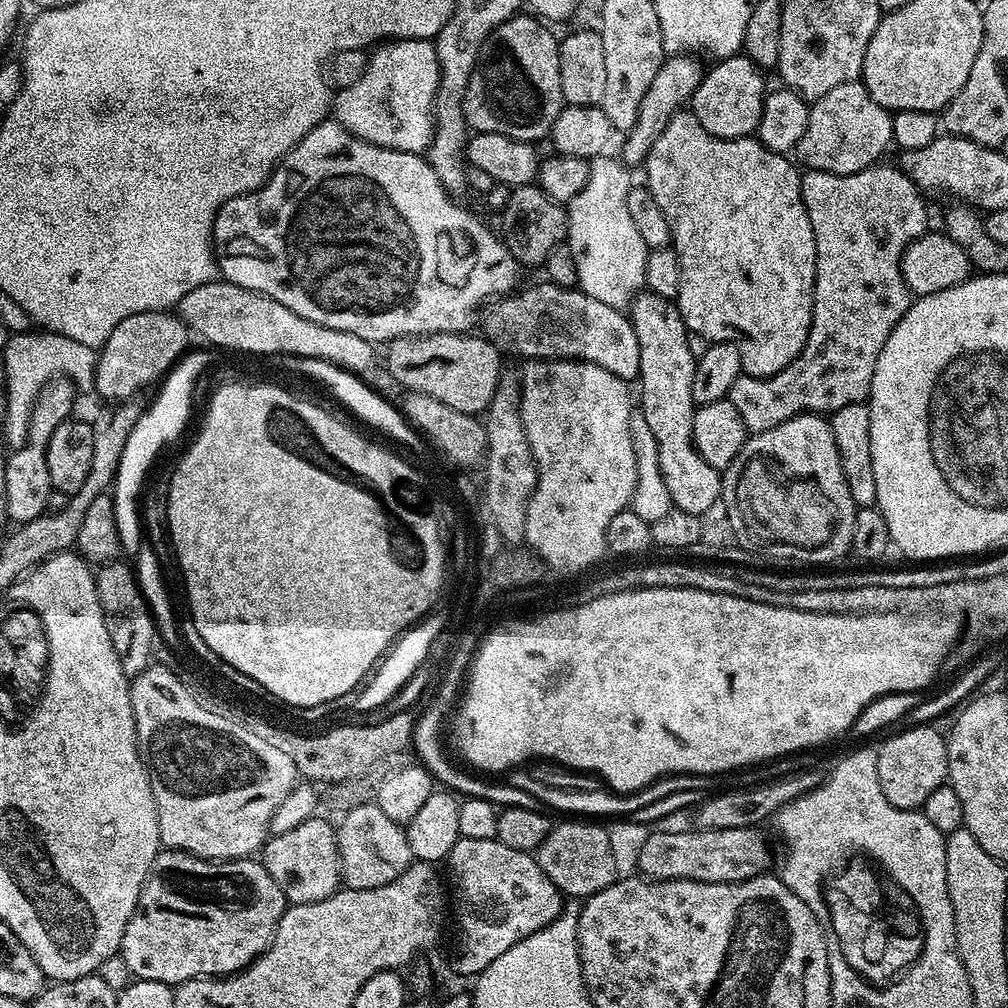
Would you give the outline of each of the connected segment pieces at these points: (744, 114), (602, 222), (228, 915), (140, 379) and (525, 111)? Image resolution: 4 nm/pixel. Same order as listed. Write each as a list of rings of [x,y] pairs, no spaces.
[[[743,54],[727,56],[724,60],[715,61],[704,73],[698,90],[694,90],[690,101],[690,110],[702,122],[702,126],[710,134],[714,134],[723,140],[742,140],[751,137],[755,133],[762,118],[762,106],[766,87],[764,88],[765,73],[756,67],[756,63]]]
[[[601,154],[589,161],[588,178],[581,193],[576,194],[566,206],[568,213],[568,235],[566,243],[574,254],[575,266],[578,267],[577,285],[588,297],[592,297],[608,306],[625,309],[640,295],[644,288],[646,258],[650,249],[639,235],[638,230],[627,213],[626,197],[632,187],[631,172],[619,159]]]
[[[161,850],[154,858],[134,914],[122,934],[118,955],[126,958],[126,966],[130,966],[137,980],[179,986],[188,980],[227,976],[247,968],[270,947],[285,907],[278,882],[266,874],[259,859],[203,860],[188,852]]]
[[[168,310],[134,314],[118,322],[118,326],[114,326],[114,334],[110,334],[103,348],[99,349],[94,392],[105,396],[108,402],[133,399],[137,395],[135,392],[142,391],[147,384],[155,385],[185,355],[189,347],[188,336],[190,337],[188,325],[179,315]]]
[[[517,14],[510,17],[506,22],[502,22],[502,26],[498,26],[493,30],[492,35],[488,37],[482,49],[482,59],[477,64],[474,74],[468,83],[466,90],[466,98],[464,99],[464,120],[468,124],[469,129],[473,133],[489,132],[490,134],[506,134],[515,140],[527,140],[529,142],[540,142],[540,139],[547,137],[551,133],[554,122],[558,118],[558,114],[566,106],[564,103],[564,95],[562,94],[562,74],[560,73],[560,40],[551,32],[547,23],[541,22],[535,15]]]

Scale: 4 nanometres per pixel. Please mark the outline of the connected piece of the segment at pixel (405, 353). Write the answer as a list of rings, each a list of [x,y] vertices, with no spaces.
[[[439,332],[429,336],[400,336],[388,348],[388,372],[408,392],[426,394],[462,410],[480,414],[487,409],[500,377],[502,353],[480,334]]]

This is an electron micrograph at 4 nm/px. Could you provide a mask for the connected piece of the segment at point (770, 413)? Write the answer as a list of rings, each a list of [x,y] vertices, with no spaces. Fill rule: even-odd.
[[[884,162],[854,174],[808,170],[801,175],[800,185],[806,214],[810,214],[816,247],[812,325],[806,346],[802,346],[798,358],[794,358],[790,366],[773,376],[742,374],[734,386],[730,386],[726,398],[734,410],[738,410],[742,422],[752,434],[774,430],[774,426],[782,426],[782,422],[801,416],[803,412],[831,414],[842,406],[867,401],[874,378],[874,366],[878,366],[878,354],[882,354],[886,338],[890,338],[894,326],[898,326],[914,299],[908,291],[900,265],[904,251],[930,228],[928,208],[924,205],[925,193],[899,167],[887,168]]]

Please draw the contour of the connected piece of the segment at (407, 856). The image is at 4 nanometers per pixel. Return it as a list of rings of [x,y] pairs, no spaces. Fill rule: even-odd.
[[[360,802],[344,816],[344,821],[336,828],[336,845],[340,855],[340,874],[343,883],[350,888],[366,890],[367,888],[377,888],[386,886],[386,882],[394,882],[402,870],[406,870],[414,863],[412,847],[408,841],[408,833],[399,824],[395,824],[375,802]]]

